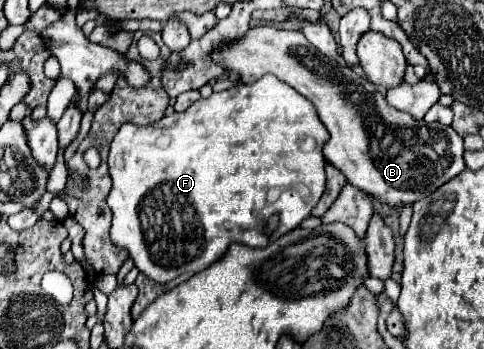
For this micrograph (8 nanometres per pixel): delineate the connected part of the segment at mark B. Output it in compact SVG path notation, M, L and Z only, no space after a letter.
M266 24L252 26L234 42L220 42L212 50L212 60L224 66L226 72L238 74L242 84L252 84L264 74L274 74L306 96L316 106L330 134L324 144L326 160L342 170L350 184L386 204L398 206L422 200L466 170L464 140L452 126L440 122L426 124L406 112L394 110L358 64L338 64L318 52L298 30L280 30Z

